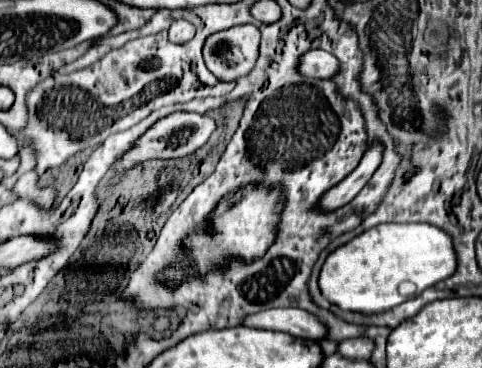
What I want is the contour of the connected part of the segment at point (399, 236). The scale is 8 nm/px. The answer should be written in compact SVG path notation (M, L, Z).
M425 222L379 224L355 236L327 256L321 268L319 288L333 304L341 306L343 310L377 314L401 304L403 296L410 298L416 294L416 290L417 294L421 294L427 286L449 278L449 274L455 272L455 266L457 262L453 242L437 226Z

